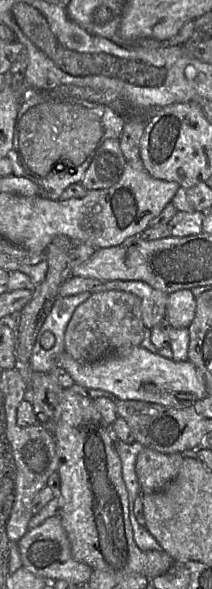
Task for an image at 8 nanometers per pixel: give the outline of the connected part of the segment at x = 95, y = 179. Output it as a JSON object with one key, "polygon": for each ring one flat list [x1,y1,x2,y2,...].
{"polygon":[[107,139,95,151,80,183,88,191,109,188,120,179,126,163,119,139]]}

